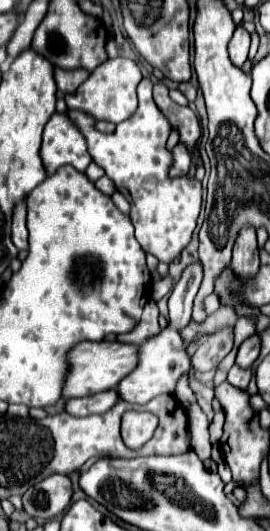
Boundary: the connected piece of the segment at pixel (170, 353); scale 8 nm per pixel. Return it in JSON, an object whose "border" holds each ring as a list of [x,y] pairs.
{"border":[[[169,321],[169,329],[165,329],[163,333],[159,333],[153,339],[147,339],[141,345],[141,355],[139,355],[139,365],[137,369],[127,375],[117,391],[121,395],[121,399],[129,401],[129,403],[137,403],[137,405],[145,405],[149,403],[153,397],[157,395],[173,395],[177,381],[181,379],[181,375],[187,375],[191,371],[191,357],[187,355],[187,347],[179,335],[181,329],[175,329],[177,325]]]}

